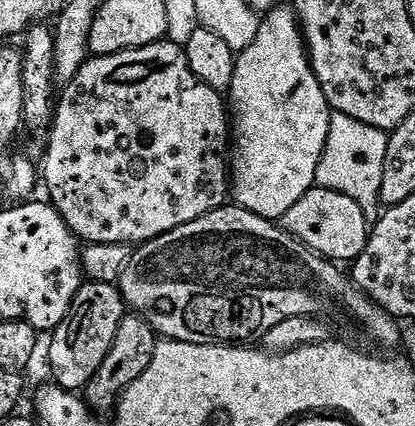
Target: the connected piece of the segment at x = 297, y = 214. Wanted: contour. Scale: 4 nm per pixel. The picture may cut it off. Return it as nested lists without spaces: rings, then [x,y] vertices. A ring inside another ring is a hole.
[[[313,188],[306,192],[306,196],[302,196],[302,200],[298,200],[298,204],[294,204],[294,208],[290,208],[290,212],[286,212],[286,216],[282,220],[282,229],[291,238],[301,242],[307,250],[313,250],[320,257],[337,264],[351,264],[356,261],[358,256],[362,256],[368,243],[370,218],[368,222],[364,210],[365,207],[361,203],[350,200],[350,196],[342,196],[342,192]]]

